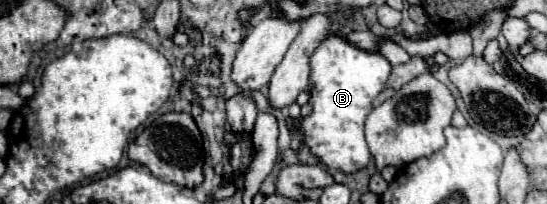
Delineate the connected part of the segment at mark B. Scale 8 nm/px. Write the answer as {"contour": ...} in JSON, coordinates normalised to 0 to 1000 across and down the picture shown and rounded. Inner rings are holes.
{"contour":[[[605,181],[594,211],[587,211],[587,230],[580,230],[580,250],[569,289],[572,446],[569,446],[565,505],[572,515],[572,554],[565,574],[550,583],[547,642],[554,652],[558,711],[565,711],[572,760],[601,828],[623,828],[631,848],[645,848],[675,799],[678,750],[675,750],[675,721],[664,672],[664,603],[682,534],[678,525],[682,485],[700,446],[711,348],[715,348],[715,319],[693,260],[660,250],[660,240],[645,230],[631,181]]]}

